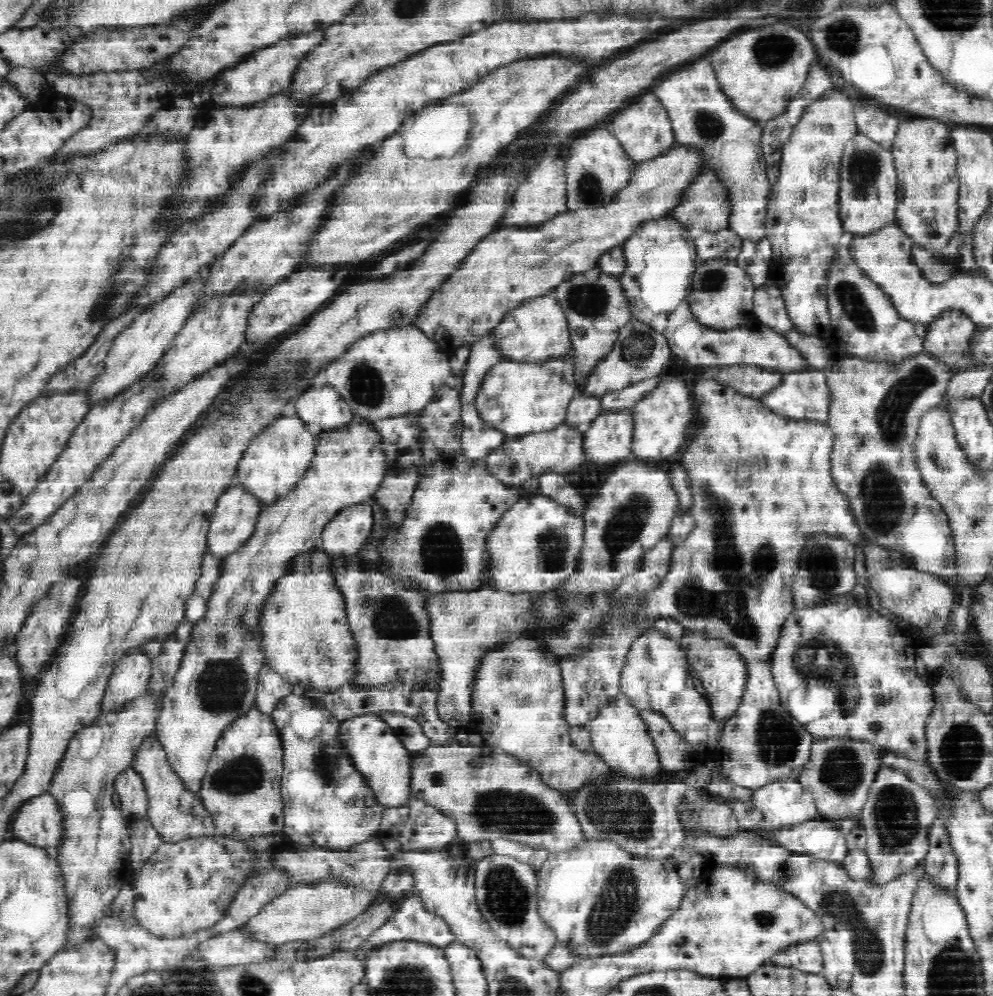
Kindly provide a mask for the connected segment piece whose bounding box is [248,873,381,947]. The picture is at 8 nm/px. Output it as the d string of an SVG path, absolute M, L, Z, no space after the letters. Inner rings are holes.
M320 876L316 881L305 881L292 885L286 892L277 896L254 916L248 927L252 937L274 945L310 941L330 934L342 928L356 916L367 912L371 904L381 896L381 887L364 888L363 885L351 884L346 876Z

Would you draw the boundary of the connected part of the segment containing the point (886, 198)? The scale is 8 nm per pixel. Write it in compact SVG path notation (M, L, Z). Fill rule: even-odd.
M857 132L846 141L841 158L840 216L844 231L853 236L872 233L878 228L896 222L895 212L899 201L899 178L892 151L882 148L875 140Z

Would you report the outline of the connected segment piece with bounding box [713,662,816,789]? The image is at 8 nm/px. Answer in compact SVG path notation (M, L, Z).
M770 663L748 667L749 677L743 699L735 715L724 722L716 751L721 765L713 780L725 774L732 782L754 789L779 780L798 780L810 762L816 738L806 724L798 723L783 706Z

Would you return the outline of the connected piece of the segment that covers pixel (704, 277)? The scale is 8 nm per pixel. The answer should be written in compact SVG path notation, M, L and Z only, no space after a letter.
M710 258L699 262L691 277L688 293L689 314L704 327L746 327L755 322L753 300L757 288L751 276L737 264L724 258Z

